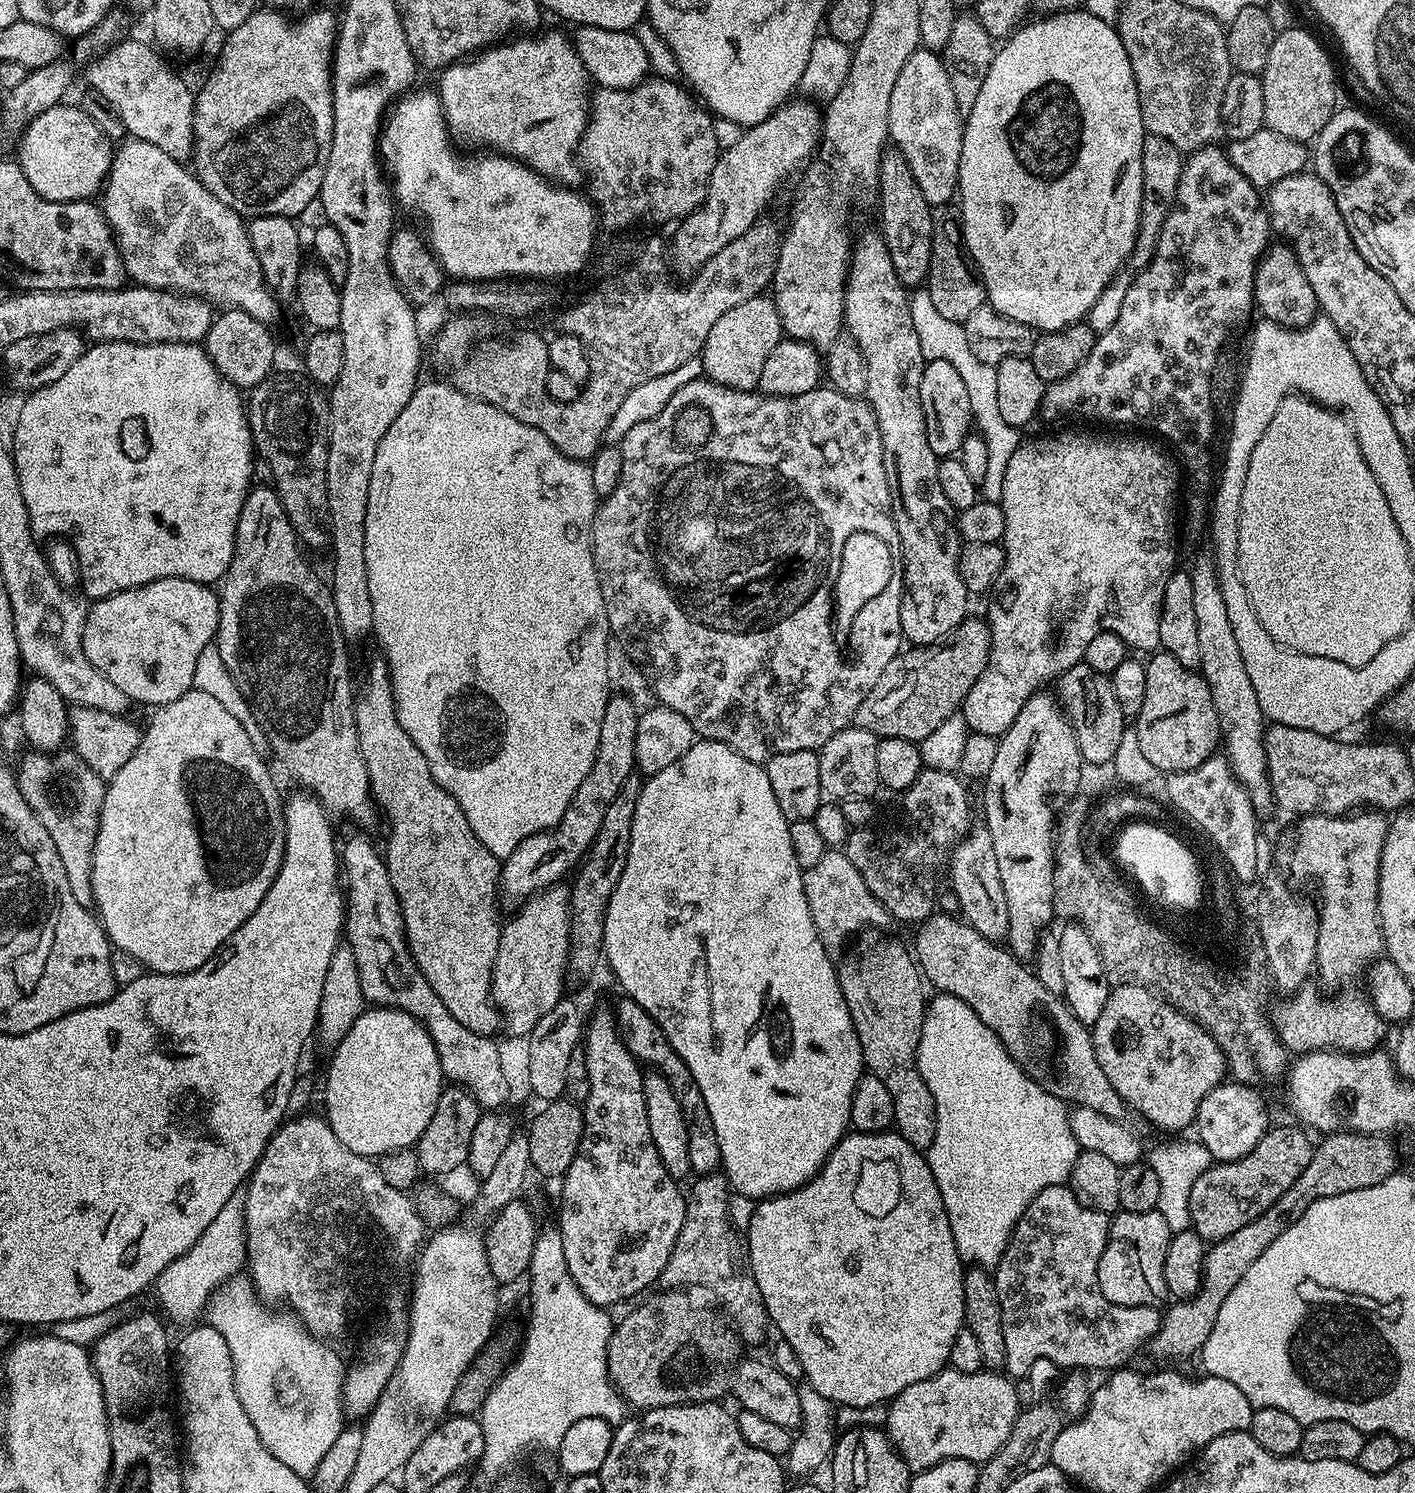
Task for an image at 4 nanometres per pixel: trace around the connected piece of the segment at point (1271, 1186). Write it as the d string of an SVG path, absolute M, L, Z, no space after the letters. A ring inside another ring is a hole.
M1269 1127L1258 1142L1258 1146L1254 1146L1254 1150L1250 1150L1250 1154L1237 1160L1216 1162L1211 1168L1207 1168L1198 1178L1198 1182L1194 1182L1194 1190L1190 1190L1191 1231L1199 1234L1206 1242L1215 1242L1234 1234L1234 1230L1242 1230L1242 1226L1246 1226L1246 1222L1254 1222L1254 1218L1258 1218L1266 1210L1270 1210L1270 1206L1274 1206L1274 1202L1278 1202L1278 1198L1282 1198L1282 1194L1286 1194L1286 1190L1290 1190L1290 1186L1294 1186L1294 1182L1298 1182L1298 1174L1302 1174L1302 1170L1306 1170L1306 1166L1310 1166L1314 1140L1307 1136L1309 1133L1303 1127L1295 1127Z

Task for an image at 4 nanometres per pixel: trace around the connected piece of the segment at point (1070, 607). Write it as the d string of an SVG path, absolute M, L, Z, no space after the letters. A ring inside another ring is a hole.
M1060 432L1057 436L1040 436L1037 440L1025 439L1010 462L1006 462L1006 478L1002 482L1000 505L1006 514L1004 531L1004 569L994 589L996 601L988 608L986 619L992 645L988 659L988 671L974 682L970 694L966 694L962 705L962 715L969 729L980 736L999 738L1018 718L1018 710L1035 692L1041 691L1048 683L1055 681L1066 670L1081 663L1086 646L1090 646L1094 634L1113 632L1140 654L1151 654L1160 648L1158 622L1162 610L1162 594L1166 594L1166 582L1177 571L1176 564L1176 499L1180 496L1180 472L1176 464L1155 444L1157 441L1143 440L1140 436L1095 436L1092 432Z

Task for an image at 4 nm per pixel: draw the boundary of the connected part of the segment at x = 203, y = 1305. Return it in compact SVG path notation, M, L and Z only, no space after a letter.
M243 1191L235 1192L218 1210L218 1214L202 1230L202 1238L190 1246L186 1254L182 1254L158 1274L154 1285L154 1293L160 1299L160 1304L164 1307L163 1315L169 1321L176 1324L192 1326L205 1315L208 1303L212 1301L212 1295L233 1276L241 1275L245 1271L248 1262L248 1235L246 1234L246 1218L244 1217L244 1207L246 1198Z

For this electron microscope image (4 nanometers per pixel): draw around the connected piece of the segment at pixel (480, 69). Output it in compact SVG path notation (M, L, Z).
M548 32L540 37L520 34L483 49L463 62L449 64L439 76L438 95L444 105L448 135L453 141L472 144L477 140L493 153L522 161L554 184L576 186L582 180L578 149L590 115L590 77L569 33L567 36L564 32Z

